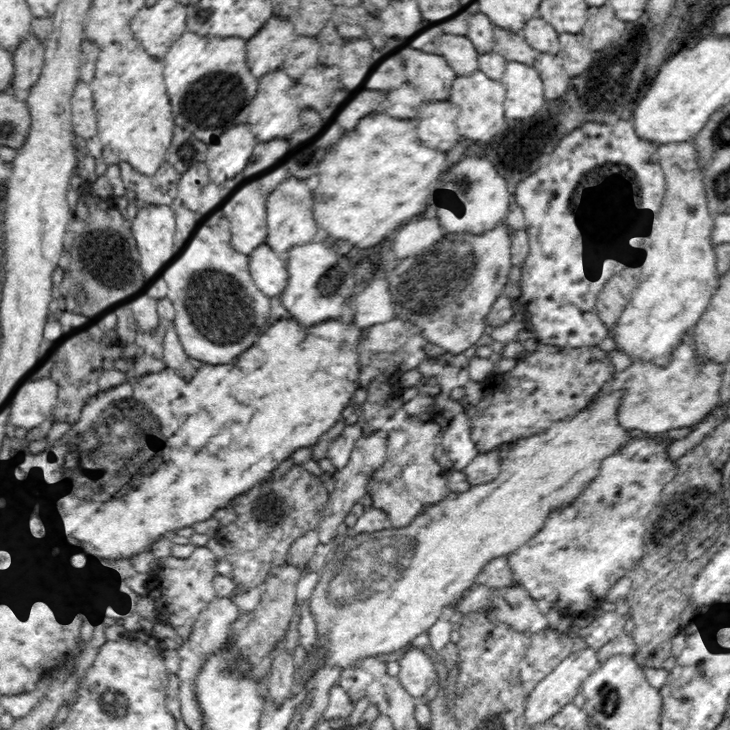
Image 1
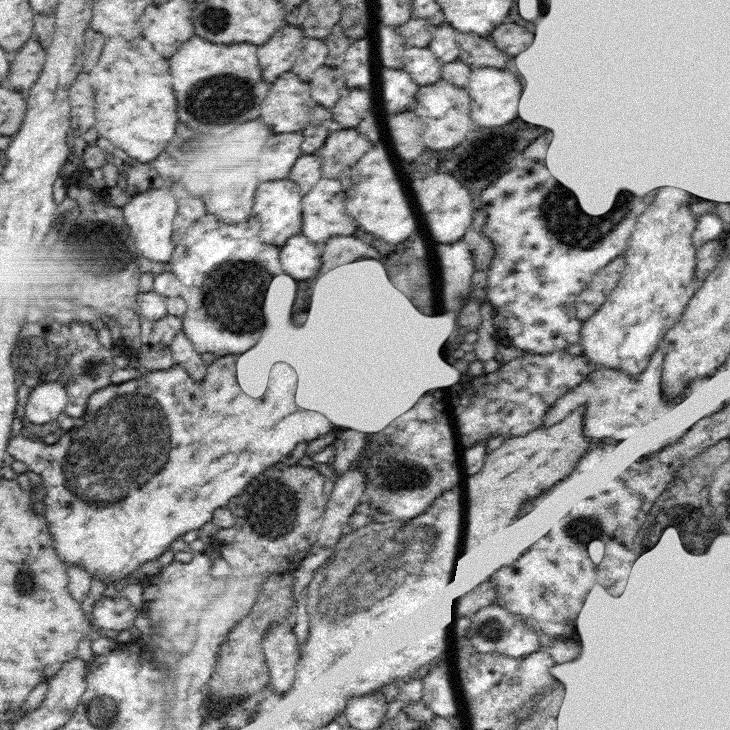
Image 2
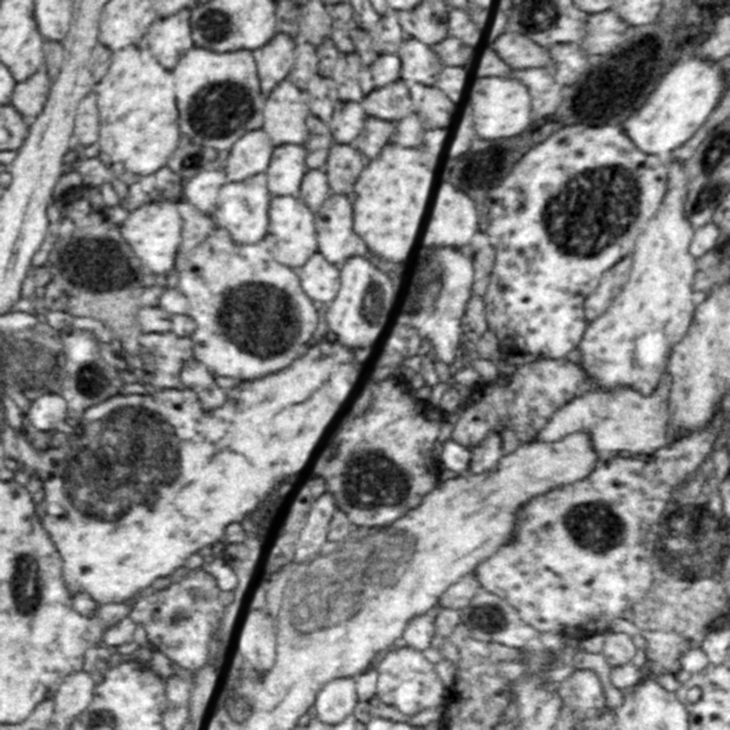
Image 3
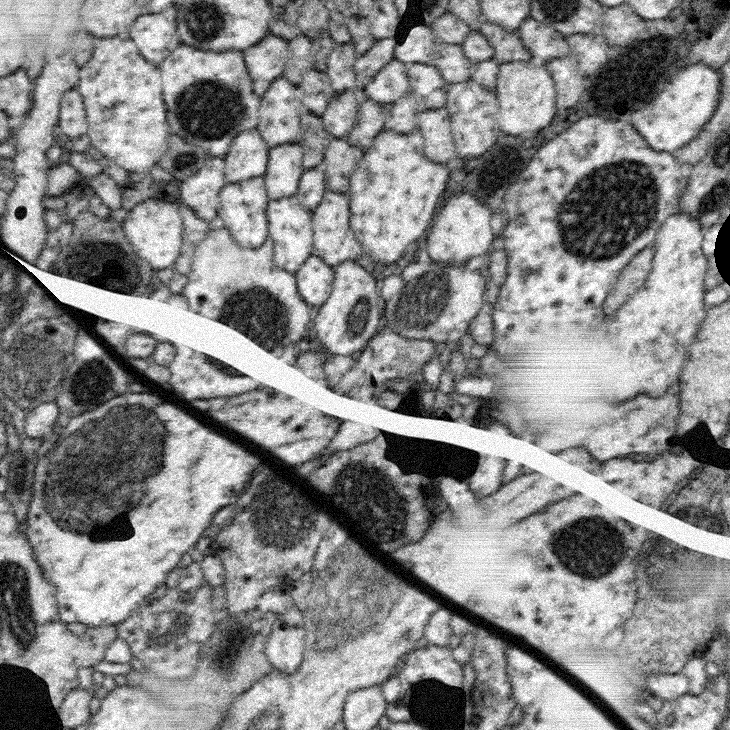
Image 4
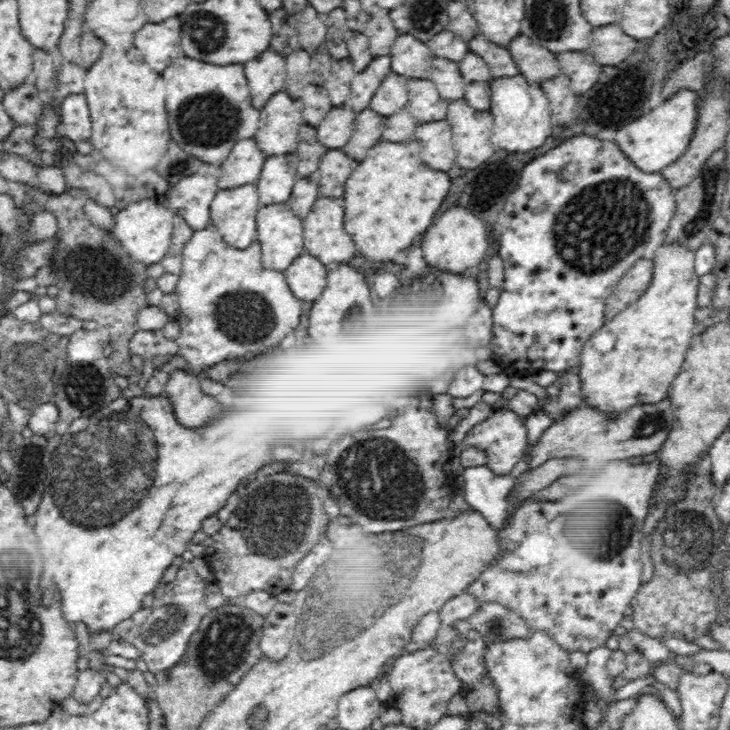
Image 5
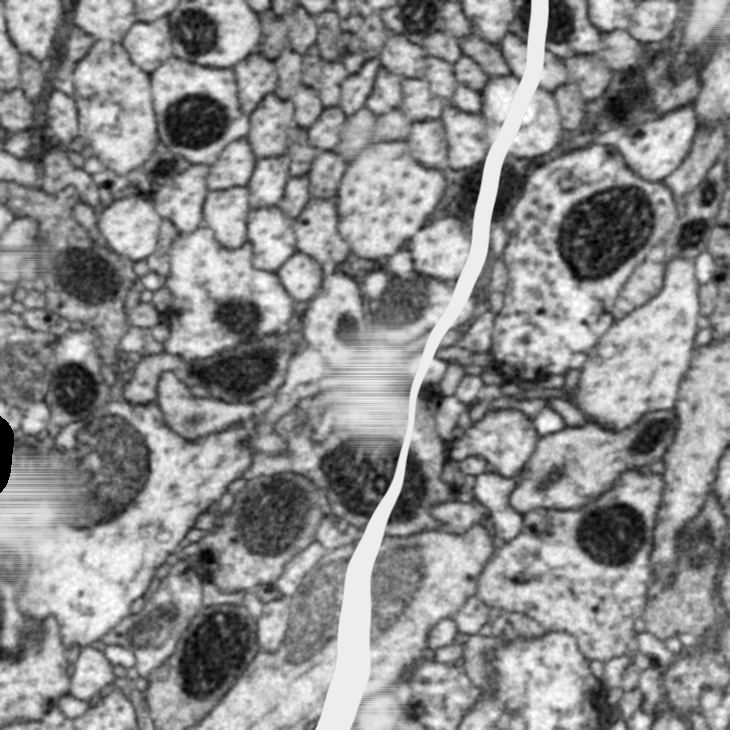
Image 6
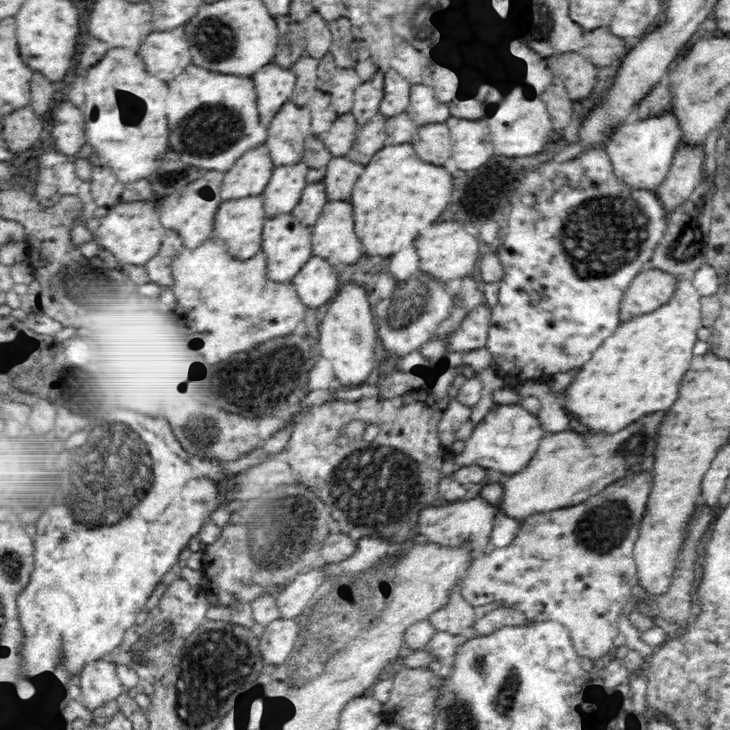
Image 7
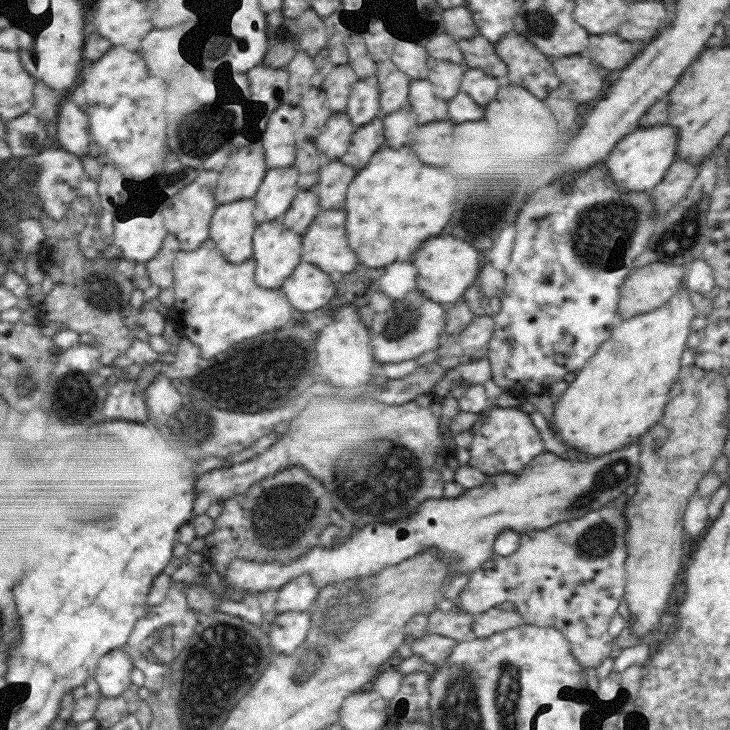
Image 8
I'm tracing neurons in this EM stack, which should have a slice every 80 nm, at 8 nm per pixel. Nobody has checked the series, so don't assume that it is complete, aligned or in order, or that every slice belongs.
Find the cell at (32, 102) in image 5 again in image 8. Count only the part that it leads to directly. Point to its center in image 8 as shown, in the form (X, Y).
(26, 135)

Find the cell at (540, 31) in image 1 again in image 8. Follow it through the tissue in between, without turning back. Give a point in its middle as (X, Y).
(528, 68)

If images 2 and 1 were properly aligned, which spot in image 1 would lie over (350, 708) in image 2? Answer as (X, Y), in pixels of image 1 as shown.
(335, 696)

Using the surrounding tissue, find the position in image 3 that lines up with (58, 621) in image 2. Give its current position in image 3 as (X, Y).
(59, 630)

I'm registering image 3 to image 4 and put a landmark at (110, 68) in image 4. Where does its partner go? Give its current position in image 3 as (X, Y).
(126, 79)

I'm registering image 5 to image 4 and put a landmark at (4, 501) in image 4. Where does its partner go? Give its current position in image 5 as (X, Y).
(14, 491)

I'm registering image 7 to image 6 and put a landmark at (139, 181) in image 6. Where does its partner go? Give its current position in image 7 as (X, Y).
(146, 187)

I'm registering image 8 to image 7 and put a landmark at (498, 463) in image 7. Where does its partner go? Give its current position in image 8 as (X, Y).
(500, 467)

